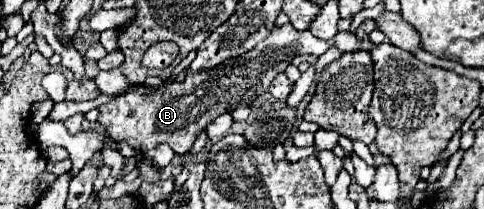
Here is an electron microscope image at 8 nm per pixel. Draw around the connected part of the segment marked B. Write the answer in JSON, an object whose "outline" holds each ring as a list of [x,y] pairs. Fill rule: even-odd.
{"outline":[[[286,23],[286,39],[278,37],[282,29],[276,27],[274,41],[264,39],[258,43],[252,51],[246,55],[240,55],[236,59],[230,59],[206,73],[188,73],[184,81],[172,81],[158,89],[146,87],[146,85],[132,85],[128,91],[116,95],[110,103],[100,105],[100,117],[98,121],[108,129],[110,137],[114,141],[128,143],[136,153],[146,153],[148,149],[154,149],[160,143],[170,145],[176,153],[184,155],[190,151],[194,139],[206,125],[216,119],[220,113],[234,111],[240,103],[248,99],[256,99],[264,91],[268,91],[268,85],[272,79],[268,75],[276,75],[278,71],[284,71],[284,57],[288,55],[322,55],[330,47],[338,47],[342,53],[346,51],[358,51],[358,49],[374,49],[374,43],[366,35],[364,39],[358,39],[354,33],[336,33],[332,39],[318,39],[308,29],[296,31],[290,23]],[[276,49],[276,55],[266,55],[266,51]]]}

